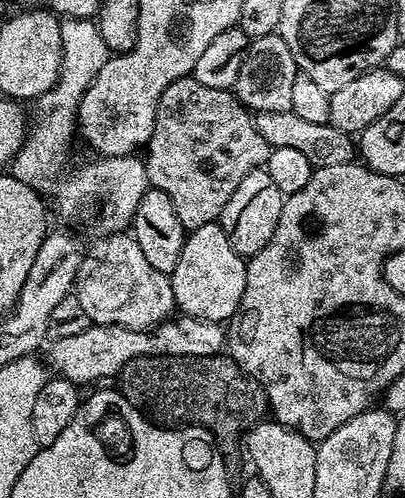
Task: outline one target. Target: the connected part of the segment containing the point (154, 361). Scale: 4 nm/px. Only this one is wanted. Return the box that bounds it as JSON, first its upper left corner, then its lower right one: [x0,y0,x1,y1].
[116,355,267,475]

